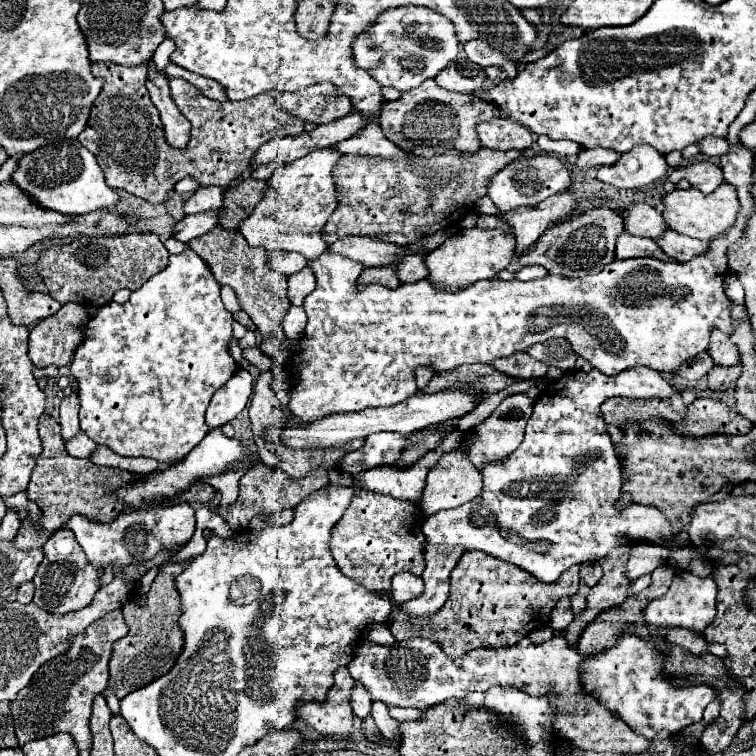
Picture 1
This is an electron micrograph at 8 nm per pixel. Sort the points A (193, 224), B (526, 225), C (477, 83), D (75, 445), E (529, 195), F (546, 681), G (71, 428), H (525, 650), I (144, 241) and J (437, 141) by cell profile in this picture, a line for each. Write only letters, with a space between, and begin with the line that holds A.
A
B
C
D
E
F H
G
I
J

